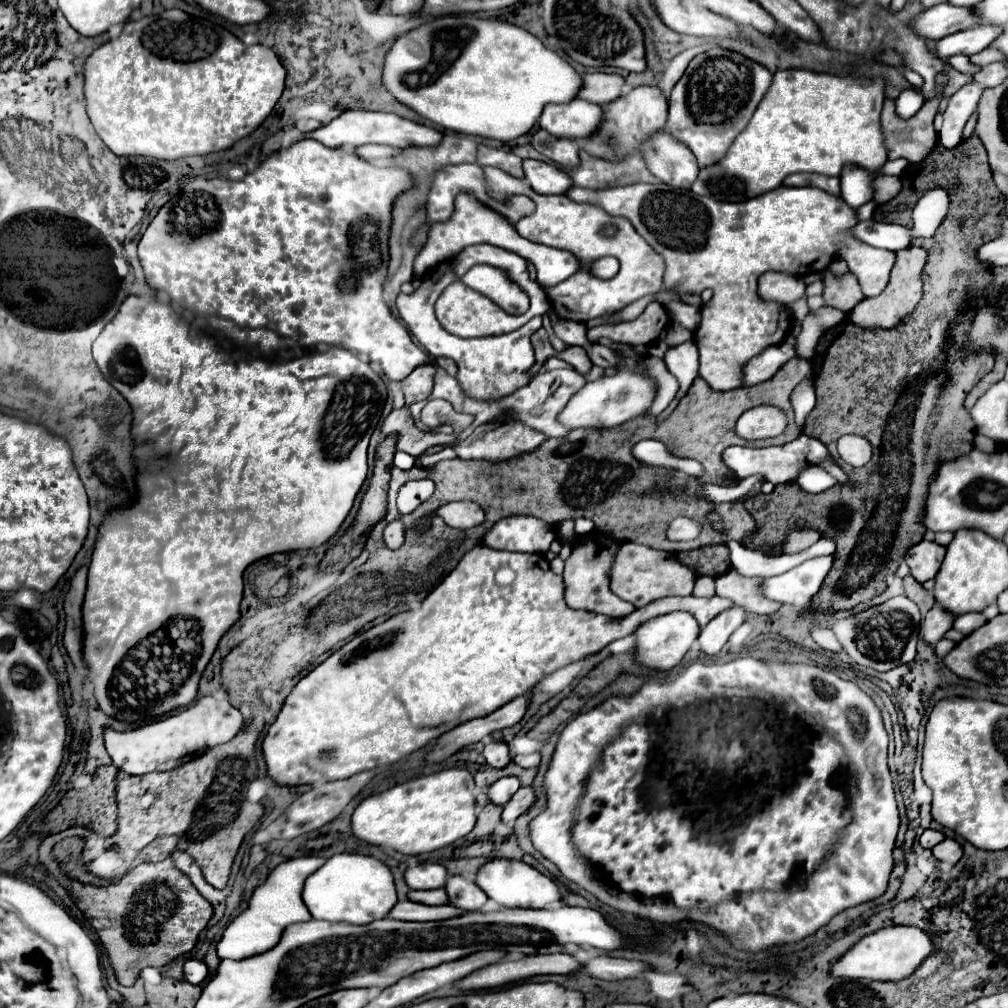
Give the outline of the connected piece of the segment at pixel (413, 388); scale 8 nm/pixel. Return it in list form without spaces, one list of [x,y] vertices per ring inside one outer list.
[[[431,364],[417,366],[401,384],[403,384],[403,394],[407,404],[427,400],[433,390],[433,372],[435,368]]]

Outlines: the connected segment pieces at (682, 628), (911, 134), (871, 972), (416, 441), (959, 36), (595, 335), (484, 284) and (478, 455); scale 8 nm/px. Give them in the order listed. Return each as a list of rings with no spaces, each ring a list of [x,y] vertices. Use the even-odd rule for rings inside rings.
[[[671,612],[671,614],[665,614],[665,616],[653,618],[653,620],[645,622],[635,632],[637,660],[641,664],[649,666],[649,668],[655,668],[655,670],[669,670],[683,660],[683,656],[687,654],[691,644],[697,640],[699,632],[701,632],[701,628],[699,628],[695,616],[689,614],[689,612]]]
[[[937,98],[923,104],[923,108],[909,120],[901,120],[895,114],[895,102],[885,100],[881,112],[881,130],[885,136],[885,148],[889,160],[899,156],[919,156],[919,162],[933,150],[937,134],[933,130],[933,118],[937,114]]]
[[[891,926],[881,928],[869,936],[863,936],[851,950],[847,950],[837,964],[833,964],[833,976],[841,978],[869,978],[869,980],[901,980],[909,976],[929,954],[933,952],[931,938],[919,928]]]
[[[399,408],[399,410],[389,412],[389,416],[383,420],[381,426],[383,436],[389,436],[389,434],[385,434],[387,432],[385,428],[391,428],[391,436],[397,438],[397,450],[407,452],[407,454],[417,458],[417,466],[421,466],[419,456],[429,446],[443,444],[443,442],[455,442],[455,436],[447,436],[447,434],[441,434],[441,432],[423,432],[423,430],[419,430],[415,426],[413,418],[409,416],[407,408]]]
[[[975,26],[975,28],[949,34],[935,42],[935,56],[941,60],[947,60],[957,54],[973,56],[985,50],[999,34],[1001,30],[997,26]]]
[[[651,302],[639,318],[631,322],[619,322],[619,324],[603,324],[595,326],[587,332],[587,338],[591,342],[597,342],[599,338],[609,338],[617,344],[652,344],[656,342],[661,332],[670,324],[671,317],[666,308],[659,302]]]
[[[477,264],[461,280],[469,288],[491,298],[509,314],[523,314],[529,308],[529,296],[525,296],[517,284],[509,284],[509,276],[499,268]]]
[[[483,424],[467,439],[452,445],[461,459],[483,459],[489,462],[509,460],[525,452],[533,452],[545,436],[523,428],[521,424]]]

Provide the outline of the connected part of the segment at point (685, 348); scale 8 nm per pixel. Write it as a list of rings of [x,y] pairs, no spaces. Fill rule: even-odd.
[[[687,340],[679,346],[673,346],[665,352],[665,364],[669,372],[679,380],[679,391],[669,406],[658,416],[658,422],[662,422],[673,412],[677,402],[686,394],[691,382],[699,376],[699,352],[694,340]]]

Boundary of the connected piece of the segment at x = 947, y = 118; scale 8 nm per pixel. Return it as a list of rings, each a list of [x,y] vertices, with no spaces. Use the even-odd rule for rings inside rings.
[[[965,84],[961,90],[957,90],[943,112],[943,128],[939,132],[941,144],[947,148],[953,148],[961,142],[961,132],[965,122],[971,118],[971,114],[977,110],[977,102],[981,98],[981,88],[977,84]]]

